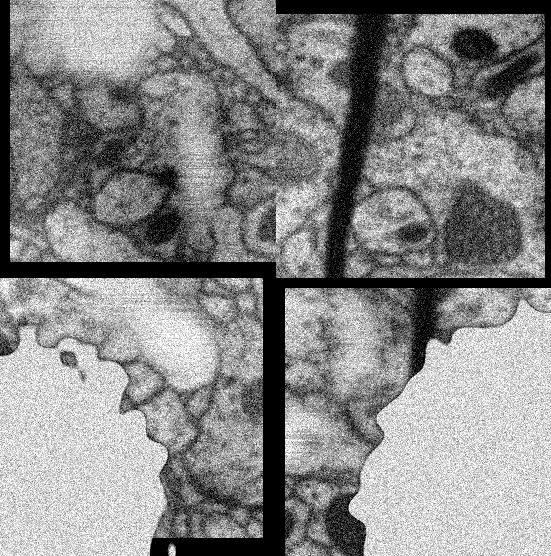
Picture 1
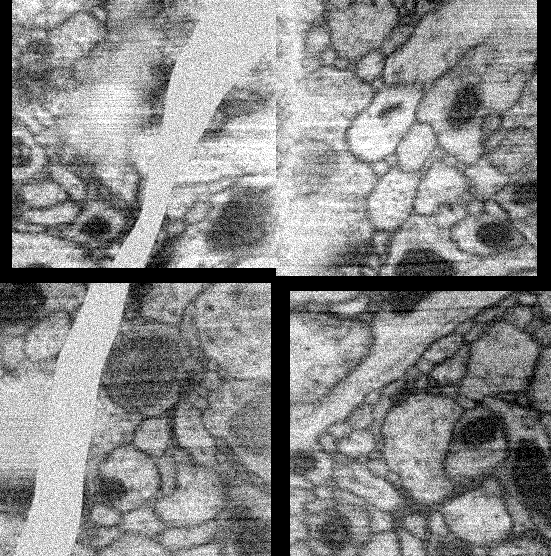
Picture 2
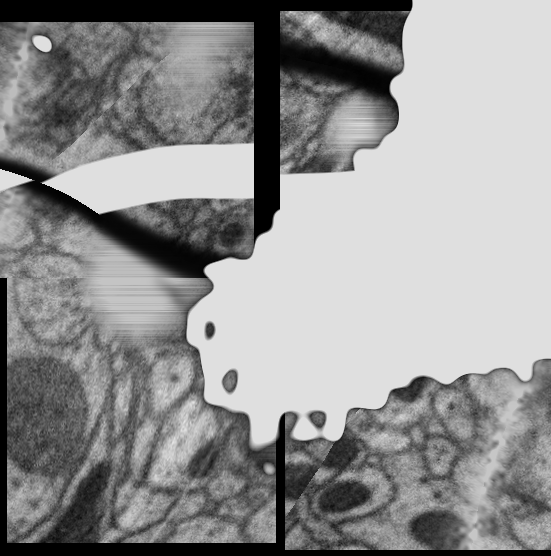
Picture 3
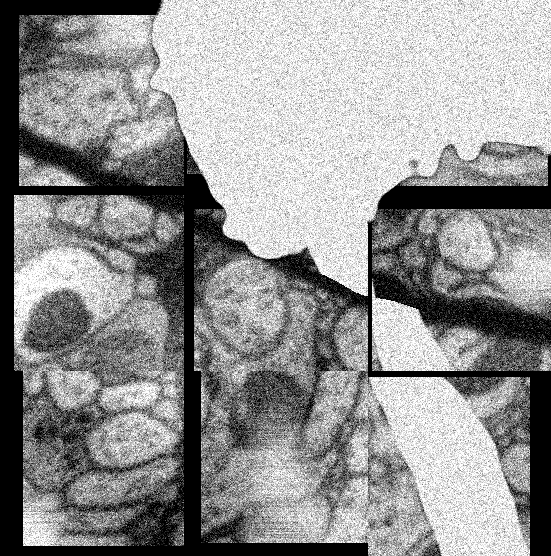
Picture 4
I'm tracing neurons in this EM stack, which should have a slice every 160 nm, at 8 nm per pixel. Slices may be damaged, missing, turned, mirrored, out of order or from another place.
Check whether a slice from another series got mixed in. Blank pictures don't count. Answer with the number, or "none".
none

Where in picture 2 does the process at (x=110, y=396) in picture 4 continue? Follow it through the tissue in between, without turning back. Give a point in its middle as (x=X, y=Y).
(x=153, y=436)

